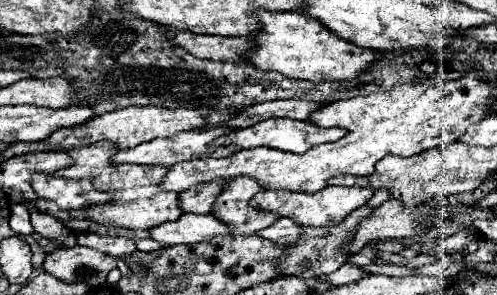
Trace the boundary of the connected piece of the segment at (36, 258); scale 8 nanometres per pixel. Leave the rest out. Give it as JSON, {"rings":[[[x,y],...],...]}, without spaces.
{"rings":[[[23,238],[23,240],[31,246],[31,252],[33,252],[33,268],[39,268],[43,264],[43,260],[45,260],[45,254],[43,254],[41,246],[33,238]]]}

